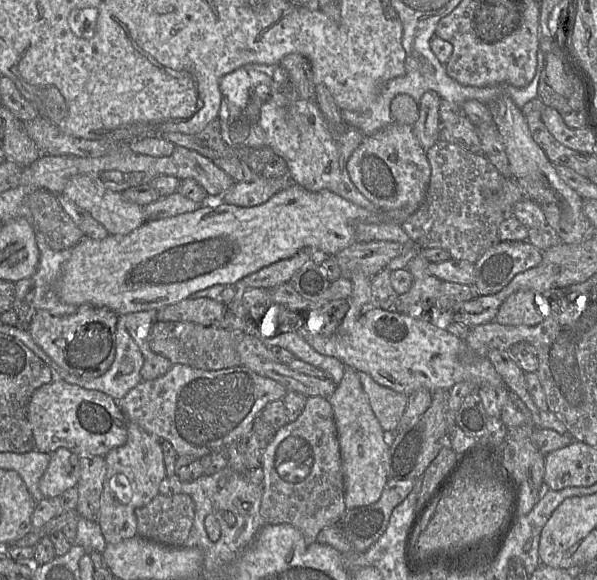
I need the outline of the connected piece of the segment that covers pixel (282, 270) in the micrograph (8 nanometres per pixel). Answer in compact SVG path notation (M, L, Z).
M311 248L303 249L288 259L277 261L255 273L246 276L233 286L237 286L239 293L244 292L246 289L270 289L275 286L288 283L291 277L308 260L312 259L313 255L314 251Z

